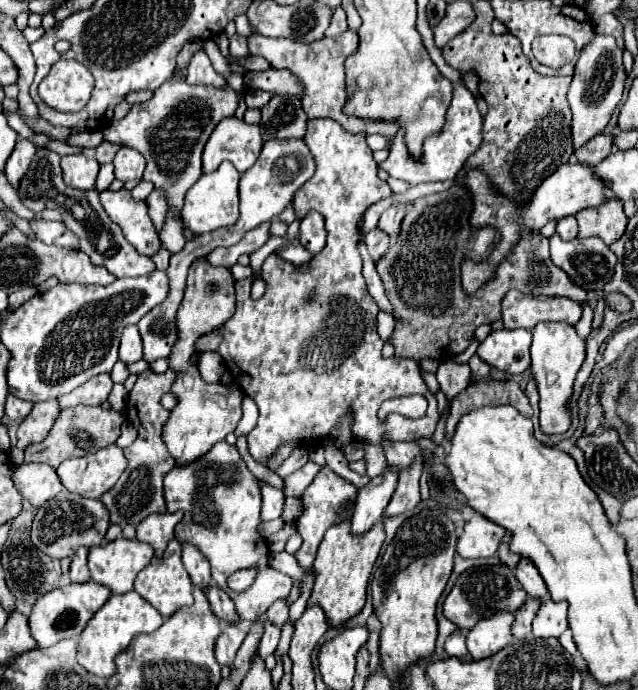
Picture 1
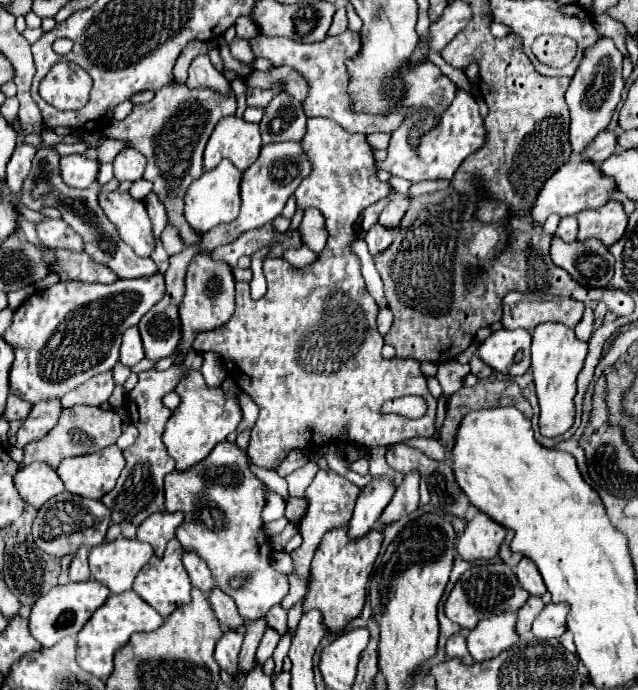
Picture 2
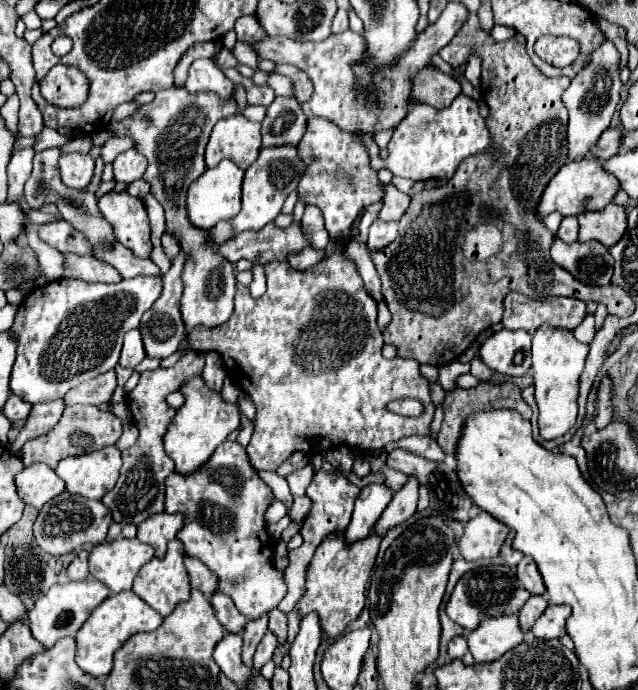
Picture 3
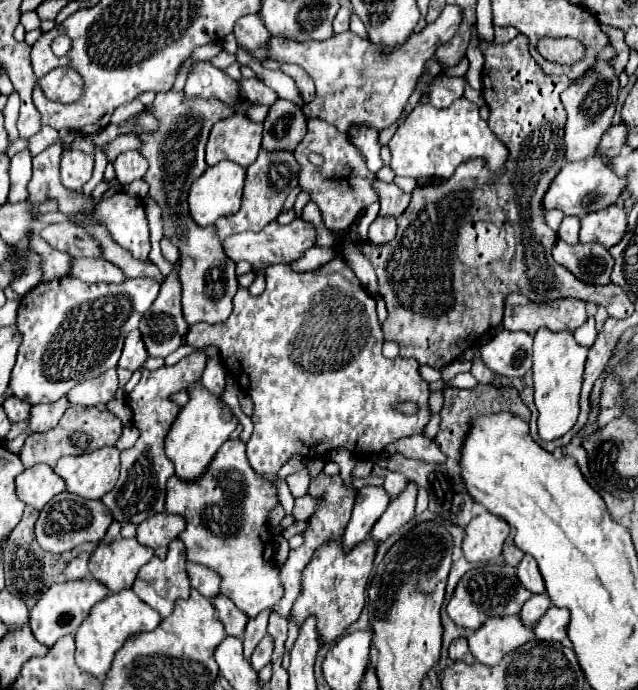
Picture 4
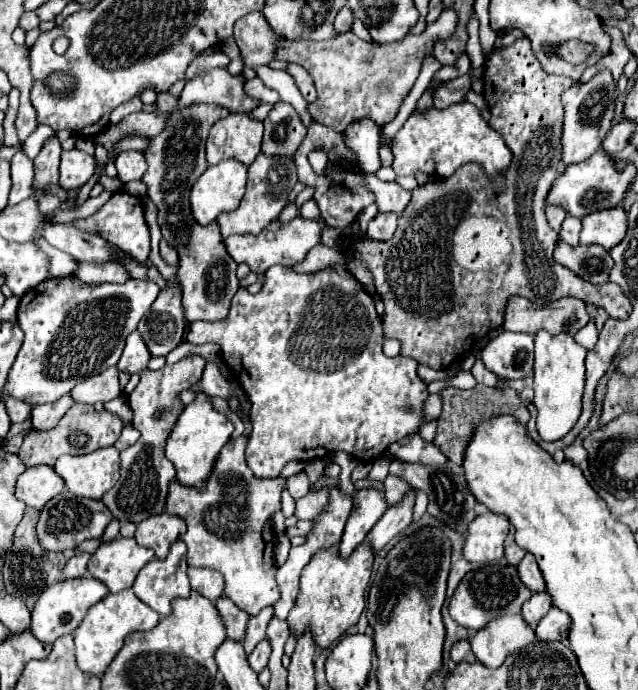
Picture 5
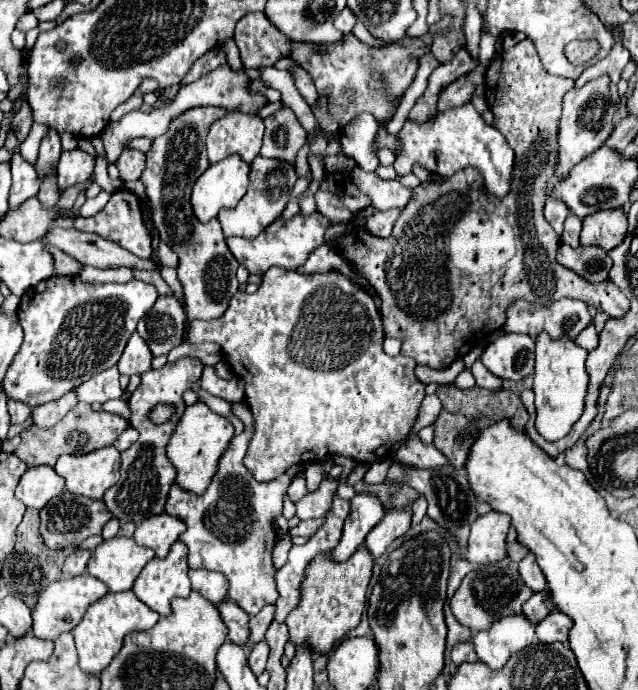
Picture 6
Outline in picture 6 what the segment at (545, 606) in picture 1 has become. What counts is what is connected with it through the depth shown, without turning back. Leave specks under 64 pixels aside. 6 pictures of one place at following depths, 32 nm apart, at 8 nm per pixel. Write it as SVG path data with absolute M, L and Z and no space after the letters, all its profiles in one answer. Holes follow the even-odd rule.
M554 608L542 622L536 624L536 636L544 644L566 642L570 628L572 628L572 618Z

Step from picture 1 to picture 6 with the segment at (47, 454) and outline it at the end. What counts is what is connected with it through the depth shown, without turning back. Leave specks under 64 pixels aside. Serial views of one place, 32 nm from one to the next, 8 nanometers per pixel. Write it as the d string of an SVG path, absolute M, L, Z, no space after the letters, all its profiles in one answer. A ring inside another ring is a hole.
M78 402L76 408L72 408L54 428L38 428L38 426L30 426L28 430L22 432L22 442L16 448L16 456L26 464L26 466L54 466L58 456L62 454L88 454L92 450L104 448L104 446L112 446L114 440L128 428L128 422L116 414L110 412L96 412L92 410L90 404Z

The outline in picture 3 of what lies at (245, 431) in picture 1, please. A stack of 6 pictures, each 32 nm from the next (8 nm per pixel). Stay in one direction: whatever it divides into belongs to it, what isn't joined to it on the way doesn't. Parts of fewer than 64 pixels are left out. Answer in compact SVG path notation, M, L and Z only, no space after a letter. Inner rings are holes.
M244 391L238 396L238 406L240 412L253 422L256 417L256 407L250 396Z

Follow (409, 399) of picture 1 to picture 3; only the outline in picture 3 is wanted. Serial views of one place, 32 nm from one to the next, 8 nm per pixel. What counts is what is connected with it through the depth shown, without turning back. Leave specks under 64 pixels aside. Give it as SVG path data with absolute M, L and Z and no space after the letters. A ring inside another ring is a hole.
M406 398L390 402L387 409L403 416L417 417L423 412L423 405L417 399Z

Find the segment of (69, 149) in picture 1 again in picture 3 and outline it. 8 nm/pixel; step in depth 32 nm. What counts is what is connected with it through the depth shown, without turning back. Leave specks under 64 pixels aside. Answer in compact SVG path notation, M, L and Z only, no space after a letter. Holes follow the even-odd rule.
M78 136L78 138L74 138L72 142L68 142L68 144L60 146L60 152L62 152L62 154L70 154L70 152L88 154L88 152L90 152L90 148L92 148L90 138L86 138L86 136Z

